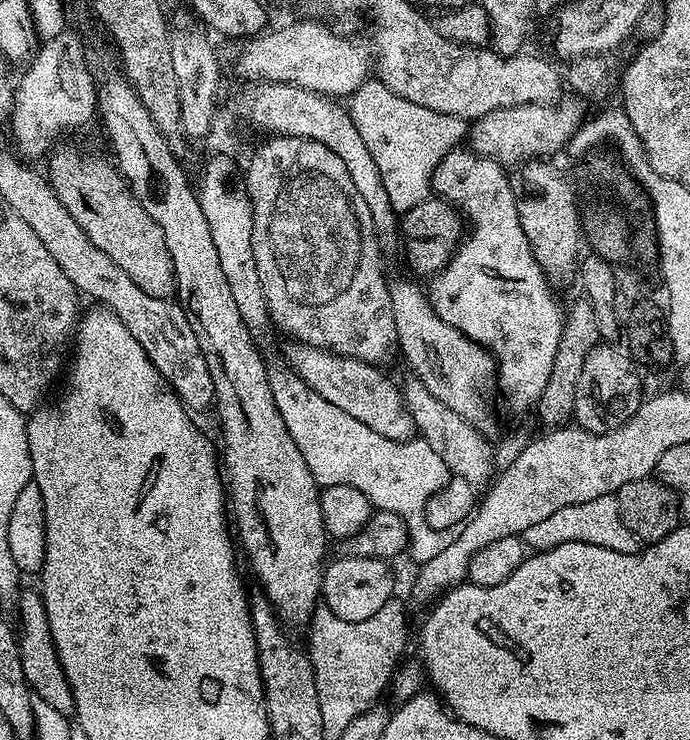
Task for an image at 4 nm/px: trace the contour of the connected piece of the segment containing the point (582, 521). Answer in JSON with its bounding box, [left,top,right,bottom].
[522,495,642,554]

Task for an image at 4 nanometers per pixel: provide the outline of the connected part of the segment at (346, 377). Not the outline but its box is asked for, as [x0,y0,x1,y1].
[292,345,415,443]

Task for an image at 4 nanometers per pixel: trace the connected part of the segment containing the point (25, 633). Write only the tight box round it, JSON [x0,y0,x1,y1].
[19,591,76,717]

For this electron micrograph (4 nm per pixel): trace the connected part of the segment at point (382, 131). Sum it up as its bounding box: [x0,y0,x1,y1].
[350,78,470,214]

